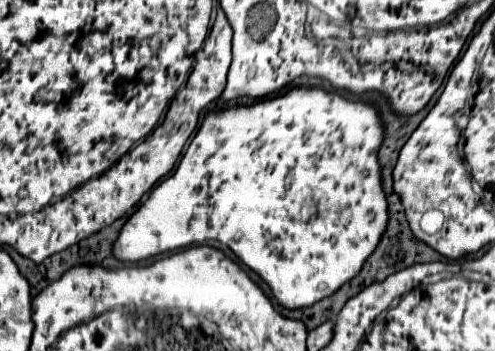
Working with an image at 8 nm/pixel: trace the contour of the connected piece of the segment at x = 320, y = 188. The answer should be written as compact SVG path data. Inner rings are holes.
M297 86L283 96L261 100L253 106L233 106L233 108L225 108L217 112L207 112L199 132L191 140L179 166L157 188L151 190L149 198L125 222L119 238L113 244L113 256L123 262L125 260L141 262L141 260L149 260L153 256L181 250L193 244L205 244L211 240L223 242L247 268L259 274L259 278L273 290L275 300L283 308L287 310L309 308L311 304L317 304L319 300L331 296L331 292L337 292L347 280L353 280L359 274L359 268L363 268L363 260L367 260L367 256L375 252L375 248L379 246L379 240L383 238L383 232L387 230L387 220L389 220L387 196L383 192L381 164L377 156L383 144L383 138L385 138L385 122L375 104L371 104L369 100L347 100L341 94L327 92L325 88L319 88L319 86L315 88Z

